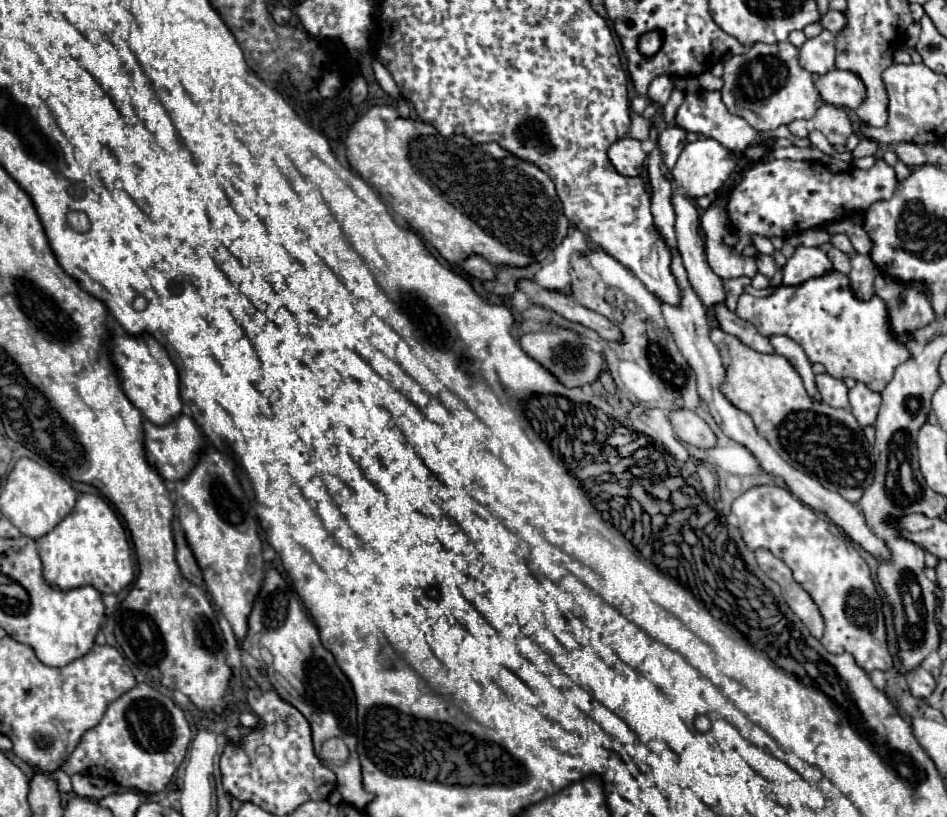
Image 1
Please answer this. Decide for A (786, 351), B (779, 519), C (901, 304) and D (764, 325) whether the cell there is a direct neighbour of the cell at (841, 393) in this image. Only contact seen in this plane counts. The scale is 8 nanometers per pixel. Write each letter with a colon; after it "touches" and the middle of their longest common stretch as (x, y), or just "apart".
A: touches (815, 383)
B: apart
C: apart
D: touches (833, 376)

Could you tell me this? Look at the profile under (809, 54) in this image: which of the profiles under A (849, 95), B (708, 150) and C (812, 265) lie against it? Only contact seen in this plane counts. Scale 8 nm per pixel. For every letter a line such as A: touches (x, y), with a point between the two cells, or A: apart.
A: touches (827, 72)
B: apart
C: apart

